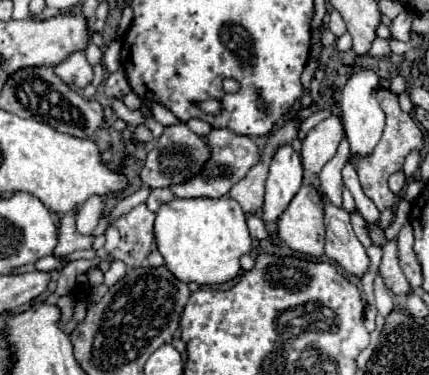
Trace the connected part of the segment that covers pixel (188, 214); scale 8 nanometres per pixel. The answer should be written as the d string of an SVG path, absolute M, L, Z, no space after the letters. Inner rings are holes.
M173 198L161 204L155 218L155 244L165 258L165 266L181 282L223 284L241 270L239 258L251 252L247 216L229 198Z

